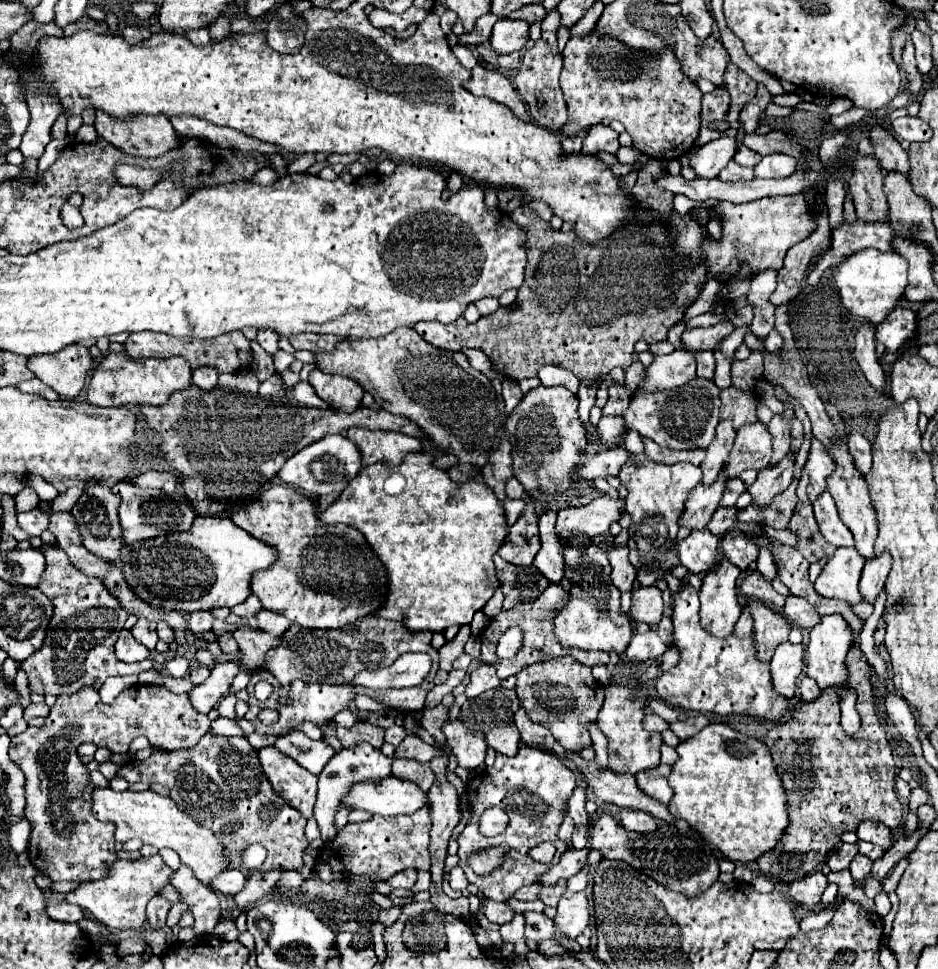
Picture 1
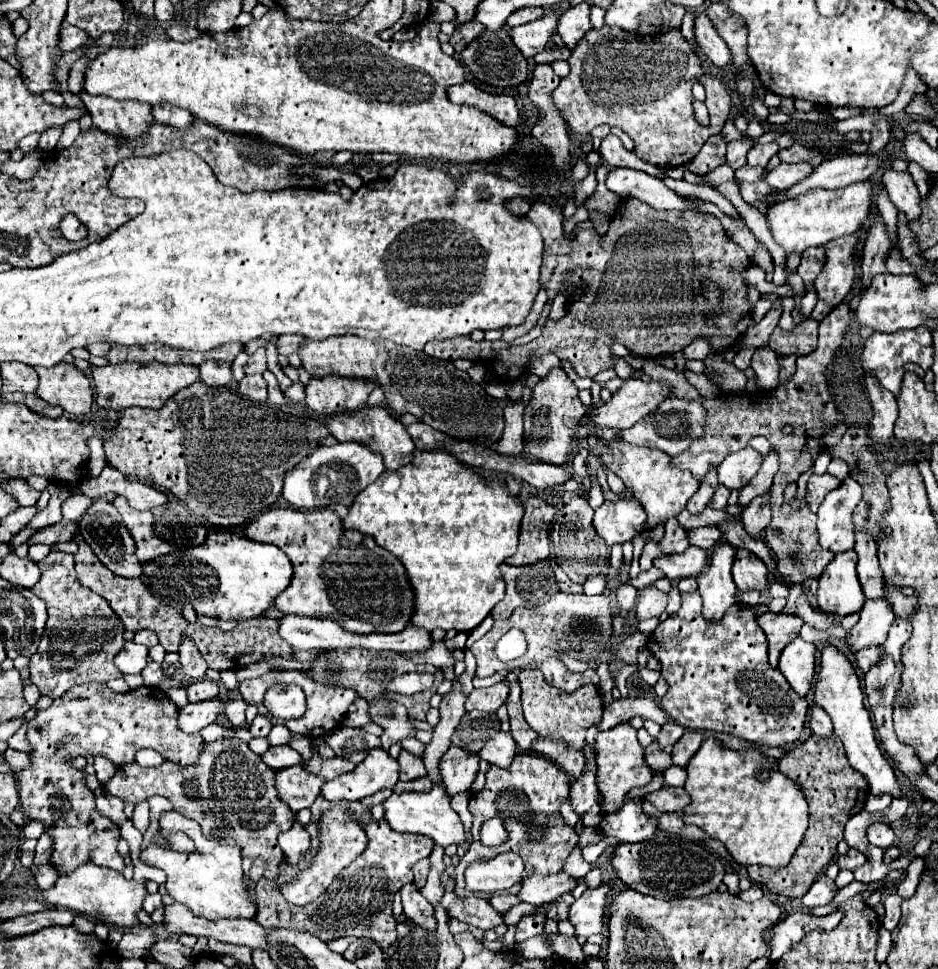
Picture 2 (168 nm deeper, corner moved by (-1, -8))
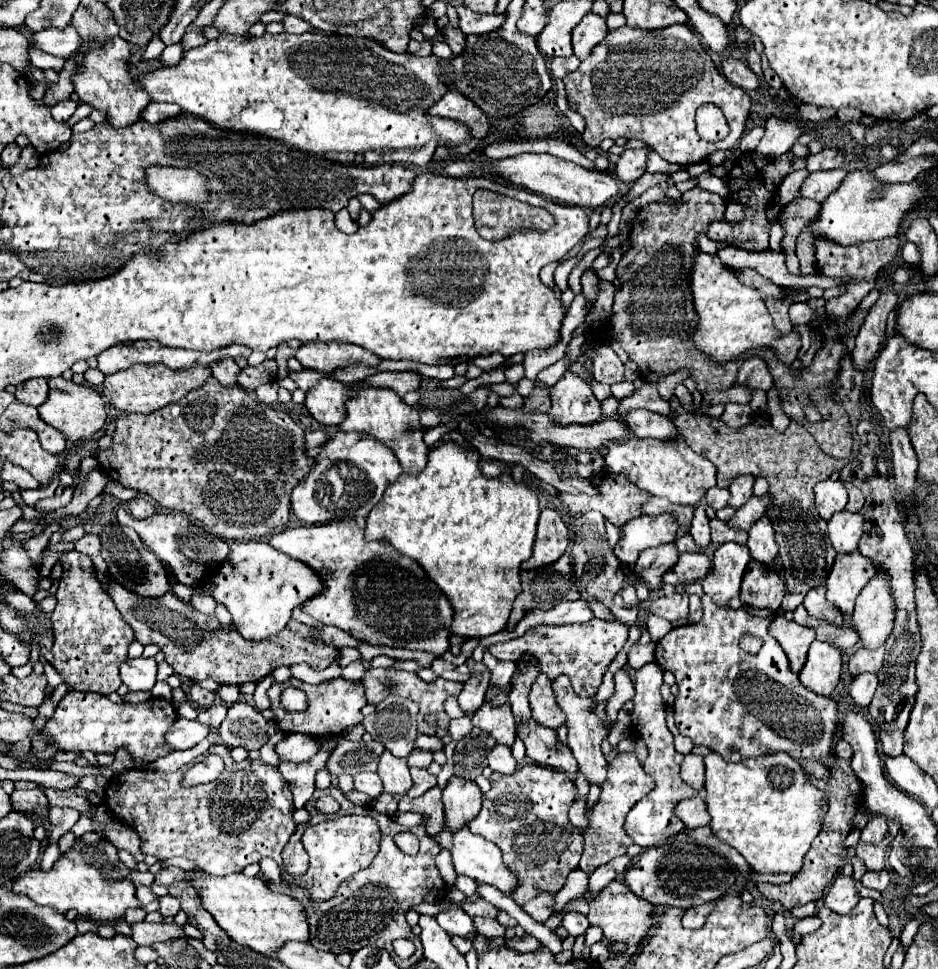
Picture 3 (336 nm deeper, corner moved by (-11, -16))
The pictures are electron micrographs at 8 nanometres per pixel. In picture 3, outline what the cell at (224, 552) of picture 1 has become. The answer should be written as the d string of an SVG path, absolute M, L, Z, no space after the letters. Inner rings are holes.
M233 542L229 560L197 590L211 594L217 602L225 604L243 638L263 640L283 630L291 620L291 612L311 596L319 596L325 588L315 570L299 560L287 558L267 542Z

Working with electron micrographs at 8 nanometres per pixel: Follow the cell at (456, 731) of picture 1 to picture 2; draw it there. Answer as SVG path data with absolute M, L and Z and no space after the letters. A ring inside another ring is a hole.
M451 746L443 754L439 770L449 796L467 792L479 772L479 754L471 754L459 746Z

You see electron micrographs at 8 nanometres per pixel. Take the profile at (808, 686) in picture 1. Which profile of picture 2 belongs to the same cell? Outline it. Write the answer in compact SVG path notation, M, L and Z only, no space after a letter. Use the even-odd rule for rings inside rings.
M817 704L809 706L809 728L813 730L813 734L817 734L821 738L831 736L831 732L833 732L829 714L825 714L825 710L821 710Z

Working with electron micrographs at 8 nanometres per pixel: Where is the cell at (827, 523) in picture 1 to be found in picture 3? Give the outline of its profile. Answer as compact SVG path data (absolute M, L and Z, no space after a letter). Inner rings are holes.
M847 510L833 514L829 520L829 540L835 548L835 552L849 554L857 550L859 536L863 534L863 516L851 514Z

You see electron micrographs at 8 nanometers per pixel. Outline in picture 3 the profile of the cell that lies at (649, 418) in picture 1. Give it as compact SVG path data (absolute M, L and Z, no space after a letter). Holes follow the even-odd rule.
M629 410L621 416L623 416L623 420L627 420L627 426L639 438L673 440L675 436L679 436L675 424L661 414L655 414L655 412L649 412L649 410Z

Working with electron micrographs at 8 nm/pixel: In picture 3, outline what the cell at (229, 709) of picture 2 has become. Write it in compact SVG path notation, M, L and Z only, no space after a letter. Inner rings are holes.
M213 704L213 706L209 706L209 708L199 710L197 720L199 720L201 724L209 726L211 732L217 732L217 728L219 728L219 724L223 722L225 714L227 714L227 706L225 706L225 704Z

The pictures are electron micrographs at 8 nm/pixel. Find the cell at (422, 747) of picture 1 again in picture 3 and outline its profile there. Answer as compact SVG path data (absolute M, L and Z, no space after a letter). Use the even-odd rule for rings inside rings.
M411 768L411 778L413 778L413 786L411 786L409 792L407 792L407 796L411 796L411 798L417 798L417 796L425 794L429 788L437 786L435 776L431 776L431 774L429 774L427 770L423 770L423 768Z

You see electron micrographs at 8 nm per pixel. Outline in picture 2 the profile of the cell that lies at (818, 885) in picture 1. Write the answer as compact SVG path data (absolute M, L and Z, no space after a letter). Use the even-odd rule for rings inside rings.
M821 876L819 880L813 882L813 888L809 888L809 892L801 898L801 904L805 908L809 908L809 910L817 908L817 906L825 906L825 904L829 904L833 900L835 890L837 890L835 882L831 878L827 878L827 876Z

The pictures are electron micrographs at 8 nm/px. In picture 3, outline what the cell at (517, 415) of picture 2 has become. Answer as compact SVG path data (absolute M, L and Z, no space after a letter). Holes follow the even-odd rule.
M549 386L547 388L535 388L527 398L527 402L523 404L525 412L547 412L551 406L551 398L549 398Z

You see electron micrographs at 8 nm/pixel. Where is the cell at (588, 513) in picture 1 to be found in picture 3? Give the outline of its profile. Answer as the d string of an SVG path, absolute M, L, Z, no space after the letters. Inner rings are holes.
M673 514L639 516L623 526L623 536L615 546L615 556L621 564L633 564L645 548L675 540L679 524Z

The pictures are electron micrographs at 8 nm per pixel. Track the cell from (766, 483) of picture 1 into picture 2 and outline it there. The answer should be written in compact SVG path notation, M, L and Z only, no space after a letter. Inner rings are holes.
M769 494L757 496L755 500L751 500L751 504L741 512L741 520L743 526L747 530L749 536L759 536L765 526L771 522L771 504L769 504Z

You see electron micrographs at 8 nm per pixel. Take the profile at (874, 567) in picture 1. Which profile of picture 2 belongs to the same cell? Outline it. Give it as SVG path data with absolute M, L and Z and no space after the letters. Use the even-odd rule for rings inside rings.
M865 600L859 616L859 622L849 630L851 636L847 646L851 652L859 652L861 648L873 644L883 644L893 624L893 610L887 600Z

